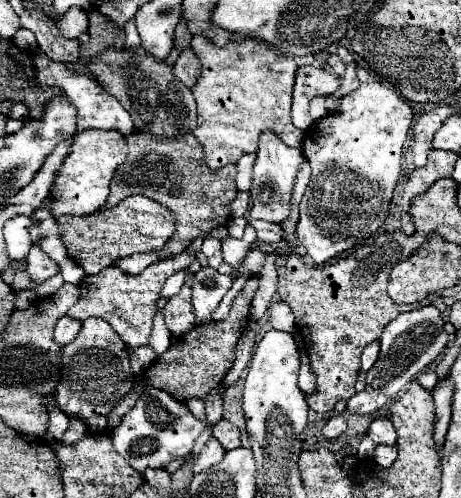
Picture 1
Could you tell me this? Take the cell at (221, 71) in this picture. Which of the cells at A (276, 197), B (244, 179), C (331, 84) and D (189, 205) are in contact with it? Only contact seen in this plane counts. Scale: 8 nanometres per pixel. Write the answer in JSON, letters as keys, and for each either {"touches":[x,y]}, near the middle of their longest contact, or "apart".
{"A":{"touches":[278,137]},"B":{"touches":[243,155]},"C":{"touches":[291,103]},"D":{"touches":[202,155]}}

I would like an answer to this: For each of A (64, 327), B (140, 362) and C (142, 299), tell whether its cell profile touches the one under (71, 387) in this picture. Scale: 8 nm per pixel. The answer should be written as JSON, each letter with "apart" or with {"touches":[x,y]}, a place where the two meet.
{"A":{"touches":[76,334]},"B":{"touches":[130,364]},"C":{"touches":[110,325]}}

